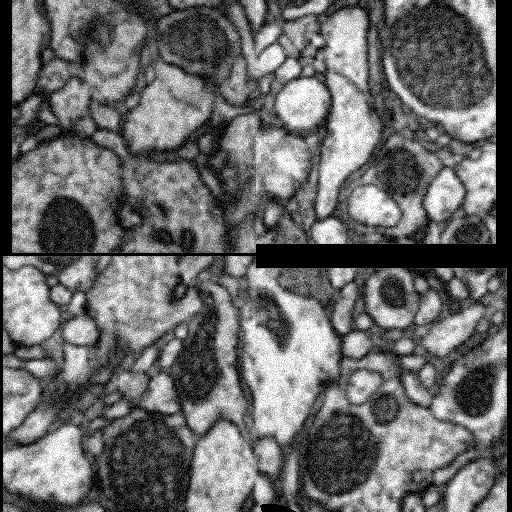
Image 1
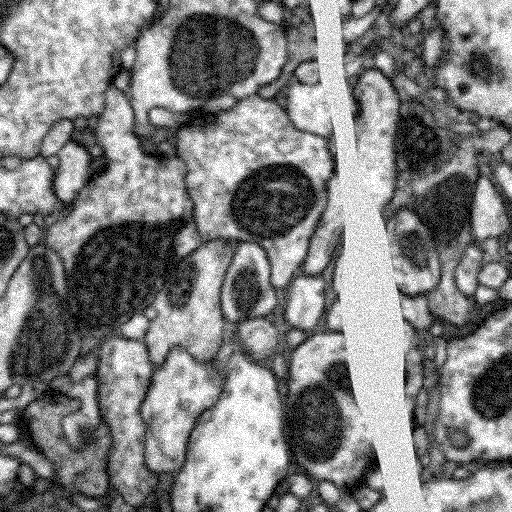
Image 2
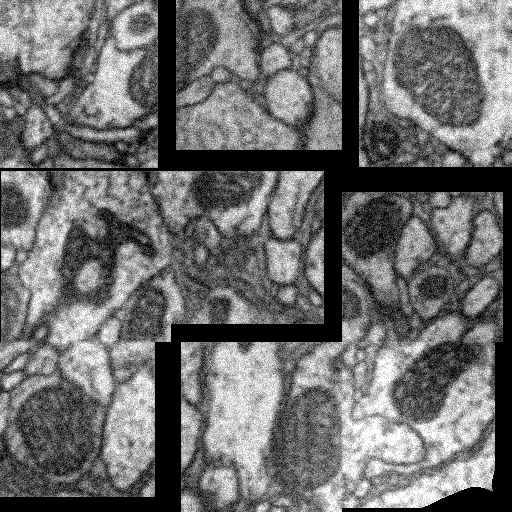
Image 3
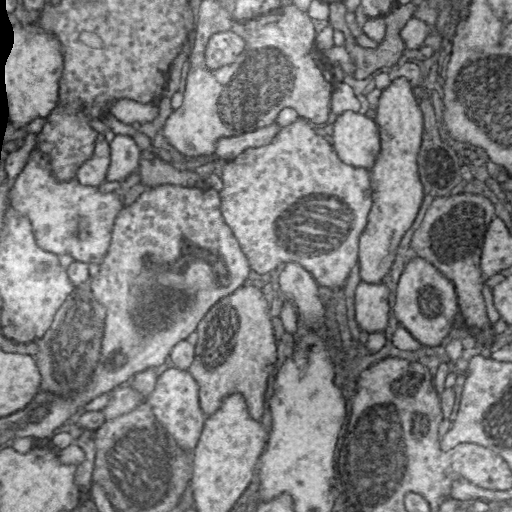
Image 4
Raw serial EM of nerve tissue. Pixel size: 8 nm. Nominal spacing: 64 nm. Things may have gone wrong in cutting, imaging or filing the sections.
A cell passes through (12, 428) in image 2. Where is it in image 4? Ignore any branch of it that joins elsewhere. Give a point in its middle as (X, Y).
(73, 455)

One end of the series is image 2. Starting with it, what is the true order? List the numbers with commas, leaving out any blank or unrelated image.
2, 4, 3, 1

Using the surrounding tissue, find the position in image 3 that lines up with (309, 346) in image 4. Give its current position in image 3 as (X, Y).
(218, 306)

